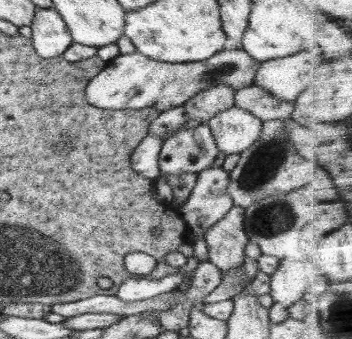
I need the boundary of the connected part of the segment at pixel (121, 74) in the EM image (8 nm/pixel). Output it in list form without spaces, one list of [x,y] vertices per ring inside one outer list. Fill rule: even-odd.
[[[223,49],[208,59],[181,64],[153,60],[138,52],[129,53],[108,61],[105,68],[88,83],[85,94],[88,104],[101,109],[153,108],[160,113],[183,107],[190,97],[218,85],[228,85],[234,91],[252,86],[258,68],[259,61],[239,49]]]

